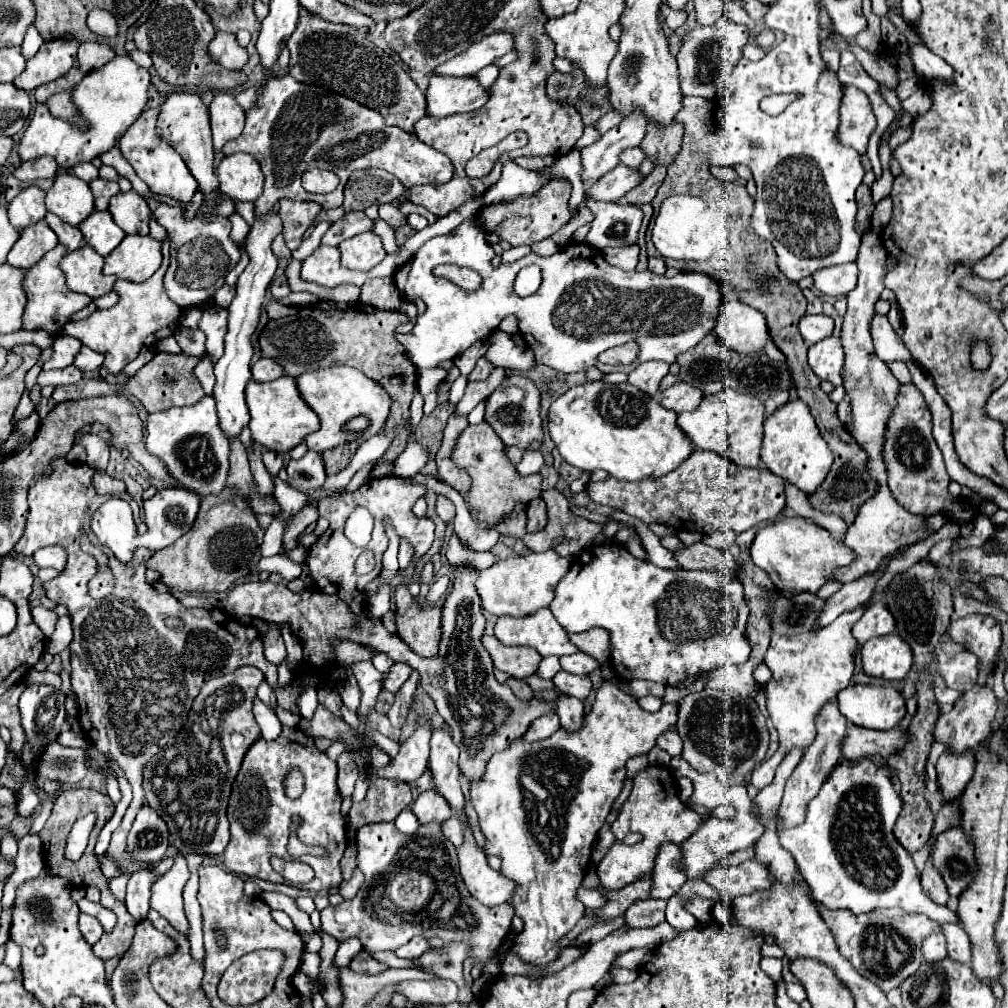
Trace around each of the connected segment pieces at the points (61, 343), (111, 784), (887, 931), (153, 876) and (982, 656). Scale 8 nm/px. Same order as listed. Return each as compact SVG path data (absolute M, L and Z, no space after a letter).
M58 337L52 345L54 349L54 355L48 363L44 363L42 369L64 369L68 365L74 363L74 357L78 355L82 343L80 341L72 341L72 337Z
M106 767L106 785L108 785L108 797L112 799L112 803L116 805L120 799L122 799L122 793L120 793L120 787L118 787L118 781L116 777L112 777L109 769Z
M816 903L816 907L832 931L838 951L856 967L860 975L876 983L884 993L898 987L906 977L918 971L922 965L922 941L932 933L940 933L940 923L926 919L926 915L908 915L896 909L852 915L852 911L828 911L822 903Z
M166 857L162 859L158 865L150 865L146 869L140 869L136 873L130 875L128 881L128 893L126 893L126 907L128 913L136 919L142 921L146 919L148 911L150 911L150 895L152 895L152 885L168 873L168 869L172 867L174 859Z
M972 613L962 619L952 621L948 635L952 641L962 643L966 649L978 655L980 671L982 671L978 677L978 685L984 685L990 669L994 667L994 661L1002 643L998 621L992 615Z

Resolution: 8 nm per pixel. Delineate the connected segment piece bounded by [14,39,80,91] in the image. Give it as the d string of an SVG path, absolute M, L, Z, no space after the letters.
M54 39L44 43L36 57L26 63L24 73L14 79L14 85L24 91L34 91L44 83L62 77L74 65L78 45L80 41L76 39Z

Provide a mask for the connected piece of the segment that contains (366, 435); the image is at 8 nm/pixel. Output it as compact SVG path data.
M340 365L304 373L296 377L296 381L304 401L320 417L320 429L306 437L308 449L322 453L326 449L350 441L368 441L384 429L384 423L392 407L392 397L384 391L384 387L362 375L362 371L356 371L348 365Z

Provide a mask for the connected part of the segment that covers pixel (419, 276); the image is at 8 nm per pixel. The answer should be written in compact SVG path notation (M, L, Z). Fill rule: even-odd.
M466 219L464 223L460 223L458 227L454 227L450 233L446 233L446 235L436 235L436 237L428 239L428 241L414 253L414 257L412 257L410 261L406 261L406 263L394 273L396 287L400 289L400 295L402 295L404 301L408 301L408 303L416 303L416 299L422 299L422 301L426 303L426 313L424 313L424 315L418 315L418 321L416 321L416 325L414 325L414 331L412 331L410 335L398 335L398 341L404 345L406 355L410 357L410 361L412 361L418 369L436 367L440 361L454 359L456 355L460 355L462 351L466 351L466 349L468 349L470 345L474 345L476 341L480 341L480 339L488 339L488 337L490 337L490 331L498 329L498 325L500 325L500 321L502 321L504 317L508 317L508 315L516 315L518 321L520 321L520 333L522 333L526 345L534 351L534 357L536 357L538 363L544 363L544 365L548 365L548 367L552 367L552 369L556 369L556 371L560 371L560 373L578 373L578 371L584 371L584 369L590 367L590 365L596 365L602 373L612 373L612 371L630 373L638 363L652 361L652 359L654 359L654 361L674 363L676 357L678 357L680 353L688 351L688 349L694 347L698 341L702 341L708 333L712 333L714 323L716 323L716 317L718 317L718 307L720 307L720 303L722 303L722 301L720 301L720 293L714 291L714 289L718 289L718 283L712 281L710 277L702 275L702 273L688 273L688 271L682 271L682 273L678 273L676 277L668 279L666 275L656 275L656 273L652 273L652 271L644 271L644 273L640 273L640 271L624 271L624 269L620 269L620 267L610 265L610 263L604 259L604 255L602 255L600 251L596 251L596 247L588 247L586 243L570 243L570 245L566 245L566 249L562 249L562 251L558 251L558 253L554 253L554 255L550 255L550 257L540 257L540 255L536 255L536 253L528 253L526 257L522 257L522 259L518 259L518 261L514 261L514 263L500 263L500 265L496 265L496 267L492 265L492 257L494 257L494 249L486 243L486 239L484 239L484 231L478 229L476 219ZM440 263L464 265L464 267L470 267L470 269L478 271L480 277L482 277L482 285L480 285L480 289L476 289L476 291L462 291L458 285L450 283L448 279L434 277L434 275L432 275L432 269L434 269L436 265L440 265ZM526 265L538 265L538 267L542 269L542 285L540 285L540 289L538 289L534 295L530 295L530 297L520 297L520 295L514 293L514 287L512 287L512 285L514 285L514 279L516 279L518 271L520 271L522 267L526 267ZM628 341L636 341L638 347L640 347L640 351L638 351L638 359L636 359L634 363L630 363L630 365L626 365L626 367L598 365L596 357L598 357L602 351L606 351L606 349L610 349L610 347L616 347L616 345L624 345L624 343L628 343Z

